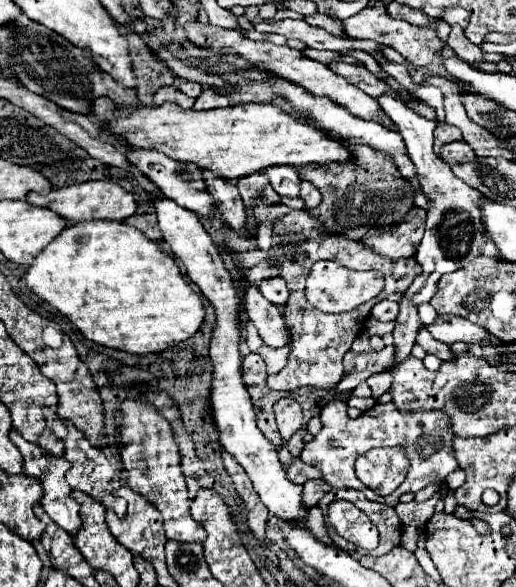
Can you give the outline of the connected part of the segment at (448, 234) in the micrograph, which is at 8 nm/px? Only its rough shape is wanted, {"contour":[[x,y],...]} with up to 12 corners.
{"contour":[[379,97],[399,127],[429,203],[403,293],[419,307],[461,261],[493,257],[477,201],[433,151],[437,123]]}

